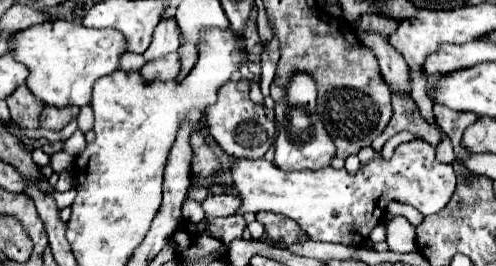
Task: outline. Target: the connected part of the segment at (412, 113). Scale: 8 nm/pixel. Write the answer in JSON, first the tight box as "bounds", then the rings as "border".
{"bounds":[372,94,444,152],"border":[[[392,94],[392,106],[394,106],[394,116],[392,116],[390,124],[388,124],[388,126],[384,128],[384,132],[372,142],[372,148],[374,148],[376,152],[382,150],[384,142],[386,142],[390,136],[394,136],[394,134],[398,134],[398,132],[402,132],[402,130],[408,130],[408,132],[412,132],[412,134],[416,134],[416,136],[428,136],[428,142],[430,142],[432,146],[438,146],[438,142],[442,140],[444,134],[442,134],[438,128],[434,128],[434,126],[430,126],[430,124],[424,122],[424,118],[420,116],[420,112],[418,112],[418,108],[416,108],[416,104],[414,104],[412,98],[402,98],[402,96],[398,96],[398,94]]]}

